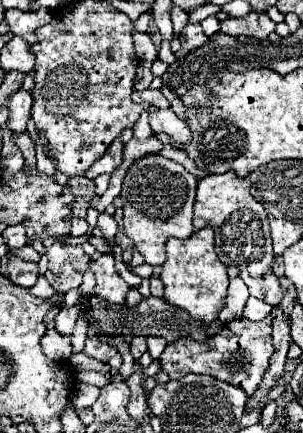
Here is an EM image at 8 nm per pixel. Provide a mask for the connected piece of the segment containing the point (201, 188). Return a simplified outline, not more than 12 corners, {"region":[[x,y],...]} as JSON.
{"region":[[200,179],[194,229],[216,255],[262,279],[274,261],[268,217],[248,179]]}

